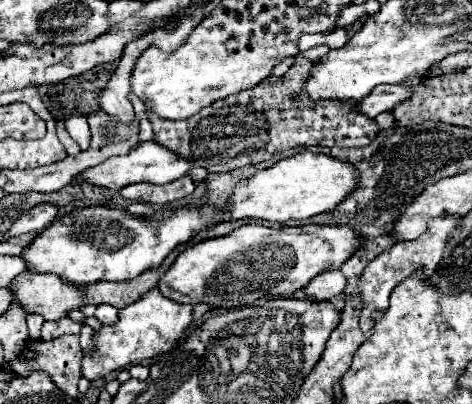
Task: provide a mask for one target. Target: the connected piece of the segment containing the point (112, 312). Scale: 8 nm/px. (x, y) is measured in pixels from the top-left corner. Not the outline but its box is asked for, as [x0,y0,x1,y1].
[96,304,118,326]

